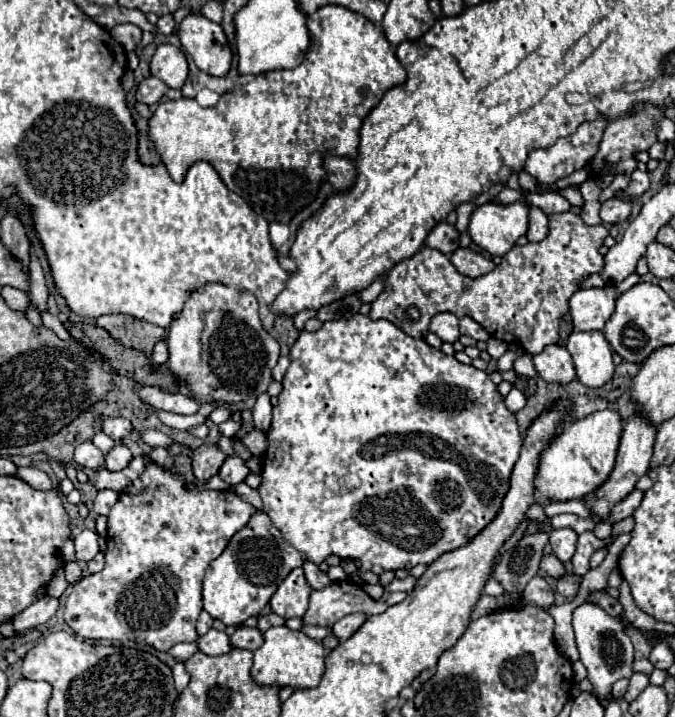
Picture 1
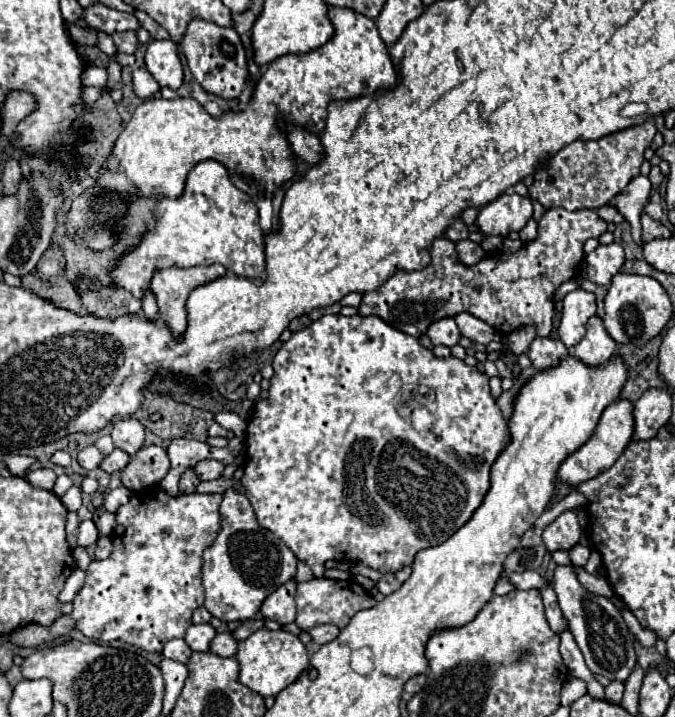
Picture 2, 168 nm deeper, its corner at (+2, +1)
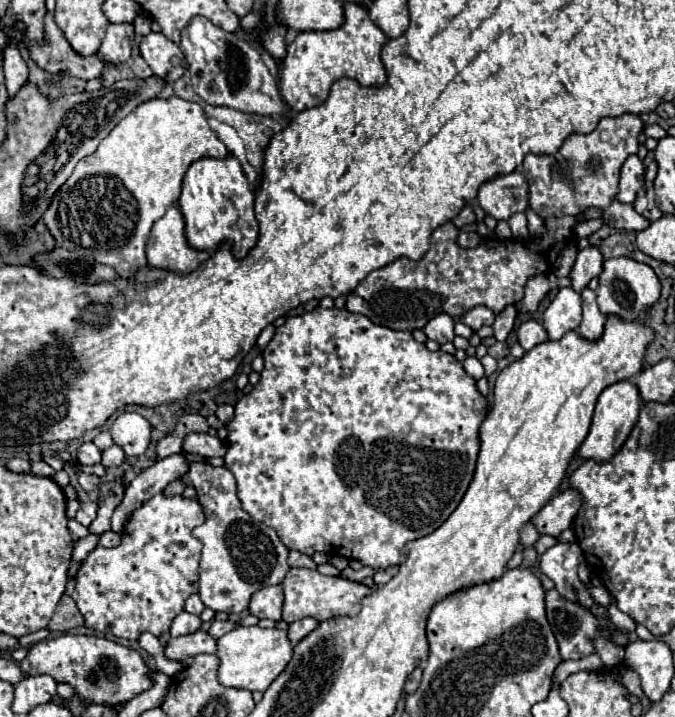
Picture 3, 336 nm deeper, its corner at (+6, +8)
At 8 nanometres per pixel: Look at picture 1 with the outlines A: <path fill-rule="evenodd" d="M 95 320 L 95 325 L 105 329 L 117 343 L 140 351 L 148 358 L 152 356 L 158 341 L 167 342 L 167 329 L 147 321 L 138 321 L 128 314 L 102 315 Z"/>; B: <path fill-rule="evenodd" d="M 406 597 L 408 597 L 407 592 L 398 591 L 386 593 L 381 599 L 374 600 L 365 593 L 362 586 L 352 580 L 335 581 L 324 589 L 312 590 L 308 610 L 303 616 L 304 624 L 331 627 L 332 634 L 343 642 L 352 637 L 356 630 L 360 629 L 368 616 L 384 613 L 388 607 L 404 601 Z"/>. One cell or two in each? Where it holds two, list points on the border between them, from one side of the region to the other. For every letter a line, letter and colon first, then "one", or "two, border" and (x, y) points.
A: one
B: two, border (369, 615), (364, 612), (351, 612), (342, 616), (331, 628)

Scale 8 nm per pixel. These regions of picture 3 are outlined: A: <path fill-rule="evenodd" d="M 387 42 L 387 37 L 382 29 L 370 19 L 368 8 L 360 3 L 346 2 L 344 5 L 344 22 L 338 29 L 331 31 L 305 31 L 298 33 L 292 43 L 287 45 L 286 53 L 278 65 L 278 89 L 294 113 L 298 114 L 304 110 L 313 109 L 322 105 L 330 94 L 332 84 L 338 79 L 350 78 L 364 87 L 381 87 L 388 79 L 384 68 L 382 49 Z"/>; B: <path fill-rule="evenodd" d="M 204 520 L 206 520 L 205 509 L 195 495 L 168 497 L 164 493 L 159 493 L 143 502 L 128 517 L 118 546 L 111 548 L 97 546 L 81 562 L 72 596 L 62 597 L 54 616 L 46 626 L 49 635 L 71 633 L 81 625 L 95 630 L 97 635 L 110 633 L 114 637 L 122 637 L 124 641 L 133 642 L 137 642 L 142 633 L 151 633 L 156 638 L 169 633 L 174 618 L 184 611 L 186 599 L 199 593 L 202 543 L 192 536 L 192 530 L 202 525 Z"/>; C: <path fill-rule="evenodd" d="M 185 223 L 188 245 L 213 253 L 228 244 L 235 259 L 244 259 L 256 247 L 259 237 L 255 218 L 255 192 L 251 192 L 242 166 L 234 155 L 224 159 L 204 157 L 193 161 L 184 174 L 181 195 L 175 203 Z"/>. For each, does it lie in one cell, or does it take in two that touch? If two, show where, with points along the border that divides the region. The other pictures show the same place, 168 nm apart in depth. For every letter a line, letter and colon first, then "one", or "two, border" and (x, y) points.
A: one
B: two, border (71, 596), (82, 616), (83, 624)
C: one

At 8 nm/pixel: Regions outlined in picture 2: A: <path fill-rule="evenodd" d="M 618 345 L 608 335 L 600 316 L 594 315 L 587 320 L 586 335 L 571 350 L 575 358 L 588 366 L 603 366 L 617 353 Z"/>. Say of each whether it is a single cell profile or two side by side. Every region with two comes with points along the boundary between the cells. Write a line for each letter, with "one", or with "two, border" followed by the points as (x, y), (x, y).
A: one

